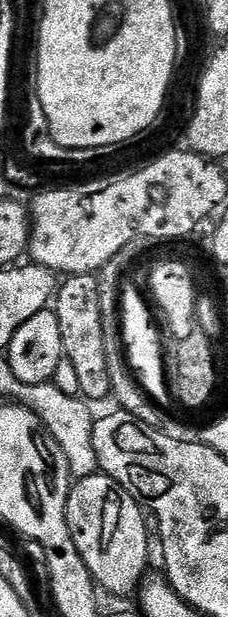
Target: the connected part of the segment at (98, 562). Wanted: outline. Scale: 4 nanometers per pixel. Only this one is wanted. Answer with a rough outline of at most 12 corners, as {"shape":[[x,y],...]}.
{"shape":[[99,471],[73,482],[72,543],[95,582],[135,592],[147,514]]}

